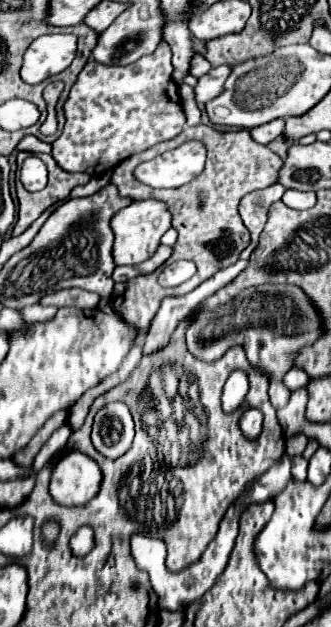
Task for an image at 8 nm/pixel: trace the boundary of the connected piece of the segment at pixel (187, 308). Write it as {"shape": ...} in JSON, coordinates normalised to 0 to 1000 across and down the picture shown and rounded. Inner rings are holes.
{"shape":[[[722,415],[704,424],[686,424],[674,431],[662,431],[656,437],[644,437],[631,447],[619,447],[607,456],[595,456],[583,466],[559,469],[559,472],[517,472],[498,475],[486,482],[480,498],[468,501],[456,523],[438,536],[432,545],[432,565],[462,565],[486,555],[498,555],[511,549],[511,539],[523,533],[523,526],[541,520],[541,514],[553,514],[565,504],[577,504],[589,498],[589,491],[631,475],[637,469],[650,469],[662,459],[686,456],[698,447],[710,447],[740,427],[752,424],[752,415]]]}

